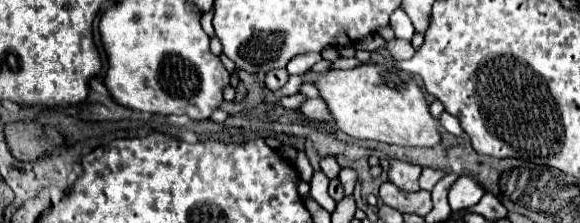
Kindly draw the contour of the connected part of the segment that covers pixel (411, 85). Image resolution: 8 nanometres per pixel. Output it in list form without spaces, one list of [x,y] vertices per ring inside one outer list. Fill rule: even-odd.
[[[362,64],[352,70],[330,70],[316,82],[316,86],[320,88],[320,96],[326,100],[338,128],[354,138],[376,140],[398,146],[428,146],[428,148],[440,144],[442,140],[440,130],[436,126],[436,118],[430,114],[428,110],[430,106],[418,82],[408,72],[392,68],[390,64]]]

